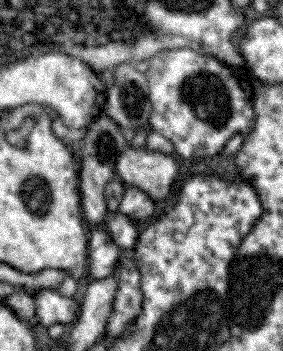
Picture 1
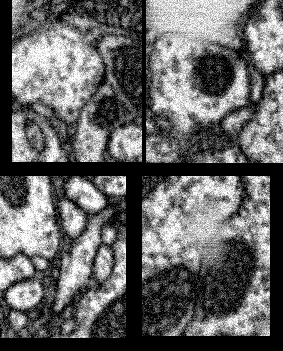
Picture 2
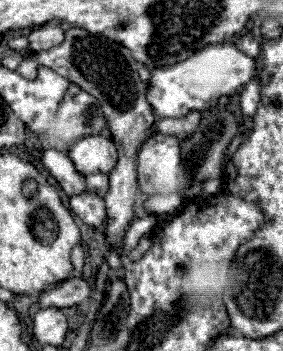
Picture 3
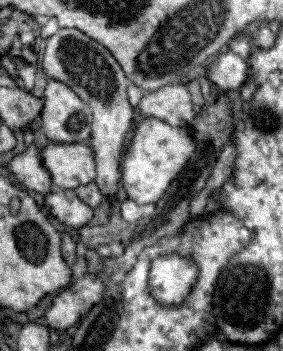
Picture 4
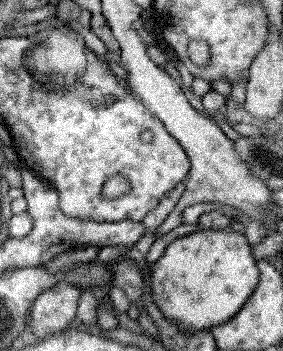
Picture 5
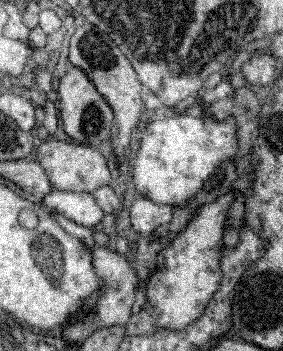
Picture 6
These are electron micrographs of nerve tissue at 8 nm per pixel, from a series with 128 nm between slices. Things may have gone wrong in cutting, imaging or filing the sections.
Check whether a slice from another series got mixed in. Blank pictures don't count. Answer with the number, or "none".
5

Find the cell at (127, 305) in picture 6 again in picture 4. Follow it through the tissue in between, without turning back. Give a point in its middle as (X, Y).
(74, 304)

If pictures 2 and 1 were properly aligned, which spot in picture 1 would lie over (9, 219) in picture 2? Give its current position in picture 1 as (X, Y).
(37, 246)

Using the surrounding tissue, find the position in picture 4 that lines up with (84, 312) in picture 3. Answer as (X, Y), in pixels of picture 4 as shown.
(70, 320)

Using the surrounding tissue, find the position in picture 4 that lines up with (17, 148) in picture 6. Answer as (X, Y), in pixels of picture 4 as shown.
(0, 144)

